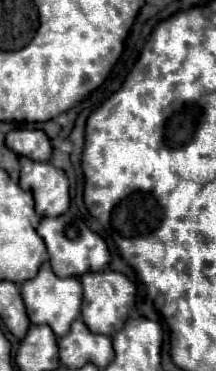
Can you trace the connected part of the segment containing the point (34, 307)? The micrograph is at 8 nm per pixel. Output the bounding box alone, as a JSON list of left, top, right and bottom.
[21,267,81,337]

